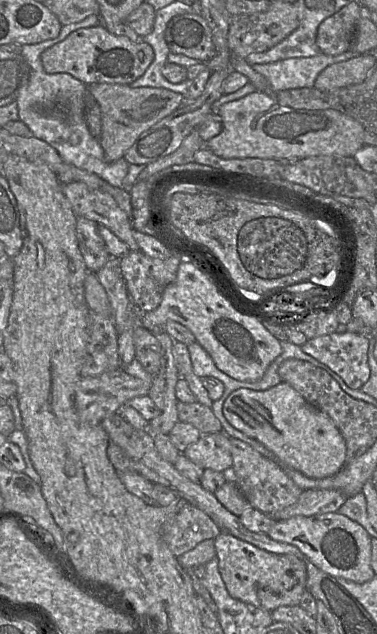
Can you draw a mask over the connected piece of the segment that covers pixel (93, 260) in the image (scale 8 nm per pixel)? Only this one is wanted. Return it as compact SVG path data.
M77 217L76 236L88 271L96 273L111 258L98 232L98 224L84 217Z

